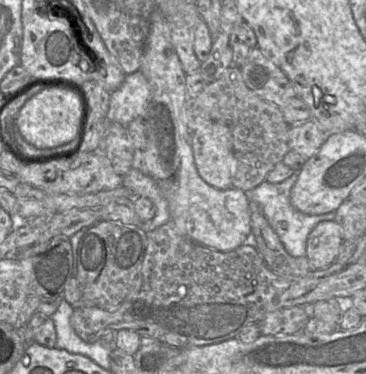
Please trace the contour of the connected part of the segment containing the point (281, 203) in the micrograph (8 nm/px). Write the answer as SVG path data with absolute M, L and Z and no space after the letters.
M294 172L283 182L276 184L263 181L259 186L248 193L249 201L257 202L260 205L262 214L278 236L287 253L292 257L305 256L307 237L319 222L333 221L335 219L335 212L321 215L306 215L292 206L290 193L298 178L298 173L299 172Z

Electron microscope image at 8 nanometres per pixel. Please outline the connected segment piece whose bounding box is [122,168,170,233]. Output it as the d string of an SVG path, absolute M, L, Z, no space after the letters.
M132 168L124 177L122 185L131 192L133 197L148 198L155 206L156 214L153 220L137 227L149 233L170 220L168 203L163 197L158 185L140 168Z

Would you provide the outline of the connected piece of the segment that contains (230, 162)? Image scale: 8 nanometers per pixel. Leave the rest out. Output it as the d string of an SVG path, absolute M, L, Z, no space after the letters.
M215 121L203 122L192 134L192 148L200 177L218 190L232 188L236 159L229 127Z

